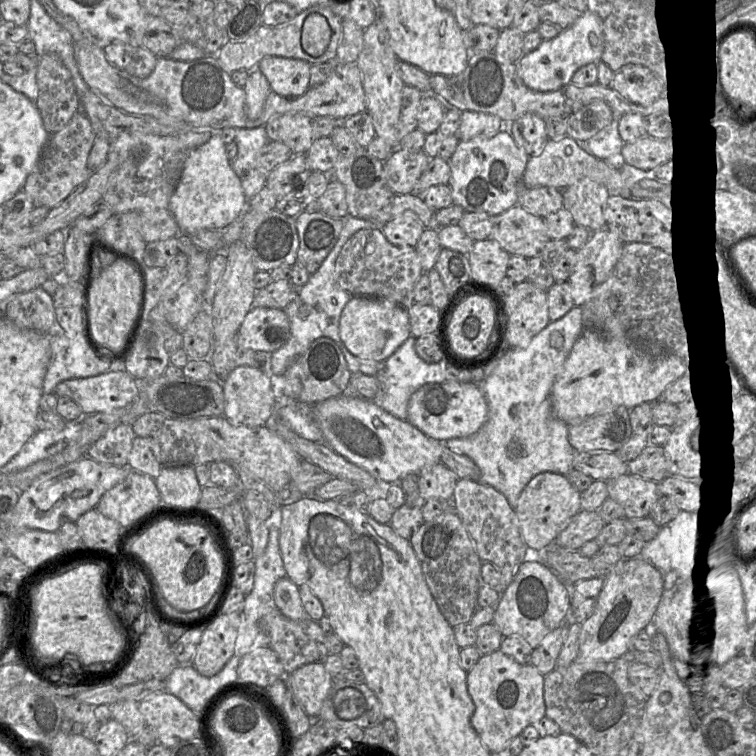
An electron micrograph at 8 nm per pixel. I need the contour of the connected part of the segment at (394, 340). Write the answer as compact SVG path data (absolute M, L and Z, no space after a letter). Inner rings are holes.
M365 296L348 301L340 316L339 333L345 347L358 359L378 362L385 362L412 335L404 306Z

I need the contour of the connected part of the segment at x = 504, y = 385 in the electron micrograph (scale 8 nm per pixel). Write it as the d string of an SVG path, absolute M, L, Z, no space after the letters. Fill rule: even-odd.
M574 306L562 318L550 321L527 347L508 349L482 383L488 404L488 417L484 425L471 436L451 438L444 442L454 452L470 457L480 469L479 481L500 491L514 508L522 490L537 474L554 472L567 475L574 468L576 450L569 441L569 425L554 415L551 389L569 352L583 332L582 308Z

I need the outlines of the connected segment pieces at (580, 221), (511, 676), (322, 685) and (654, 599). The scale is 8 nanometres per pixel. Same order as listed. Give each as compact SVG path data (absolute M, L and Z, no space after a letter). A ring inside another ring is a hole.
M568 135L560 140L549 139L540 154L530 156L521 181L529 187L551 186L562 190L564 208L571 213L574 224L586 227L592 232L607 227L604 206L610 195L630 199L654 199L662 203L669 202L670 180L658 180L653 171L643 171L628 164L621 168L613 168L604 159L599 159L584 150L575 139Z
M500 649L482 655L467 671L467 690L473 704L471 725L484 747L499 752L528 726L545 715L544 675L532 664L521 664Z
M323 662L304 664L288 674L288 690L310 717L318 717L331 687L332 679Z
M640 555L622 558L605 577L591 615L581 623L577 662L611 661L627 653L631 640L653 622L664 591L662 572Z

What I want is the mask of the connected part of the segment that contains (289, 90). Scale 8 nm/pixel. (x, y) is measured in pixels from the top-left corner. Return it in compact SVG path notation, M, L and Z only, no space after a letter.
M267 56L257 66L267 78L272 92L290 98L307 91L311 67L304 60L280 56Z

